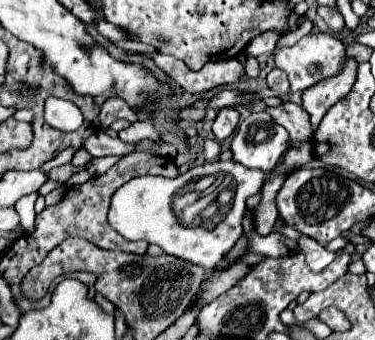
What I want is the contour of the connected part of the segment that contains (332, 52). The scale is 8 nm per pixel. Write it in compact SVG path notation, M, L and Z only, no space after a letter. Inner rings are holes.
M319 31L319 33L307 33L301 41L297 41L291 47L275 49L273 61L275 61L277 69L287 73L291 91L303 91L303 89L309 89L311 85L315 85L317 81L335 75L341 69L343 55L345 55L345 45L337 37Z

